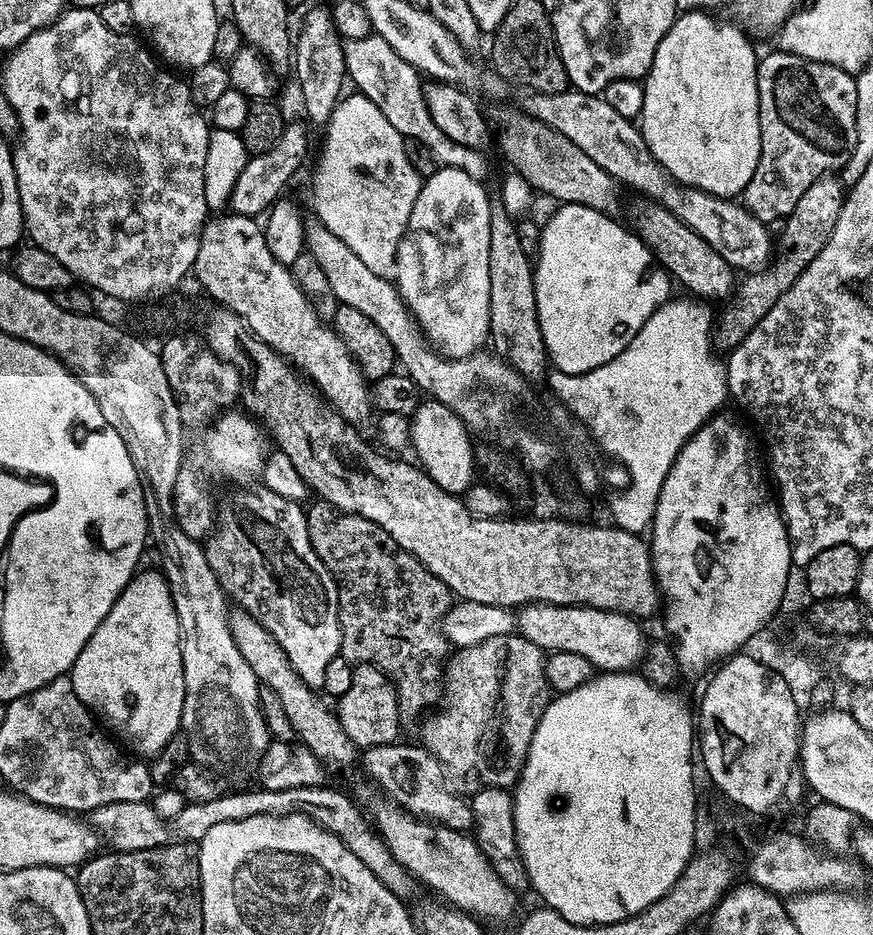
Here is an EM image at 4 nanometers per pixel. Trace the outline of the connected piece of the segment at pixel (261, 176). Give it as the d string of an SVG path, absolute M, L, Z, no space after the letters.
M285 123L281 137L274 142L268 152L249 155L242 174L238 174L238 182L234 182L232 197L228 199L228 208L235 215L259 217L281 199L283 192L280 191L291 180L308 152L309 125L304 124Z

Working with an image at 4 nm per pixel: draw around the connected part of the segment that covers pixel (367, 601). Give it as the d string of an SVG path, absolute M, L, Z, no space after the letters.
M316 502L306 512L310 542L322 558L326 570L336 583L338 602L340 603L340 655L352 661L353 665L372 664L381 668L396 687L396 701L401 709L428 708L431 704L439 705L444 694L444 670L450 655L448 639L444 637L440 621L454 603L454 597L440 579L418 558L414 558L382 526L370 522L361 516L351 516L340 512L330 504Z

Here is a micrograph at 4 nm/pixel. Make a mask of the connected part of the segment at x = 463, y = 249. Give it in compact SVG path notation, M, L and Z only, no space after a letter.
M447 166L437 167L433 176L427 177L421 183L420 193L414 202L414 210L410 210L410 222L404 231L402 242L398 242L396 259L394 261L394 283L400 292L400 297L406 302L406 306L412 311L414 319L420 323L420 328L424 331L424 337L429 344L436 349L442 356L448 357L449 360L457 360L463 356L479 351L485 347L489 339L488 331L490 330L490 218L494 207L493 201L488 201L488 192L484 189L485 185L481 181L470 178L466 170L449 168Z

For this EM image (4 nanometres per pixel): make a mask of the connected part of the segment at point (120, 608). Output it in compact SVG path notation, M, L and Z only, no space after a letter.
M160 570L144 571L137 571L126 590L118 594L118 602L110 606L110 614L102 618L102 626L98 626L98 630L90 634L90 642L82 646L82 654L78 654L74 662L70 679L74 694L78 694L80 701L105 729L113 733L121 732L125 740L123 743L128 743L140 755L137 757L151 758L157 756L162 746L166 746L166 742L170 742L170 738L181 731L180 719L186 682L182 670L178 610L174 610L174 598L170 594L168 578Z

